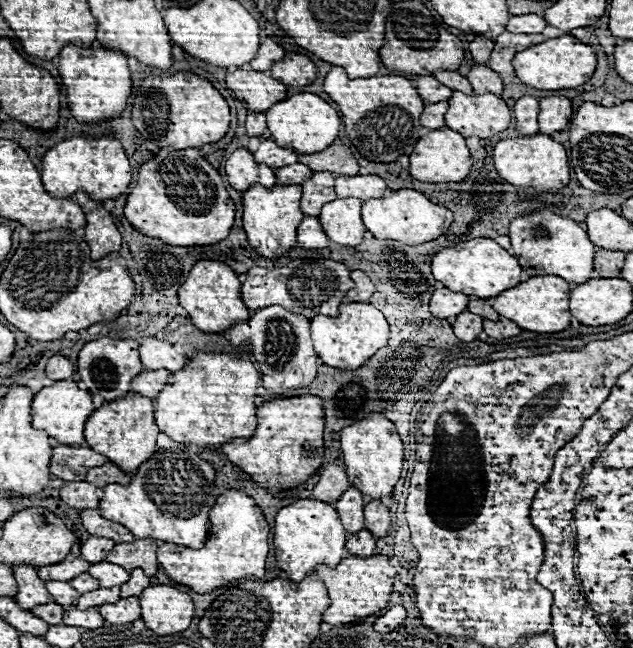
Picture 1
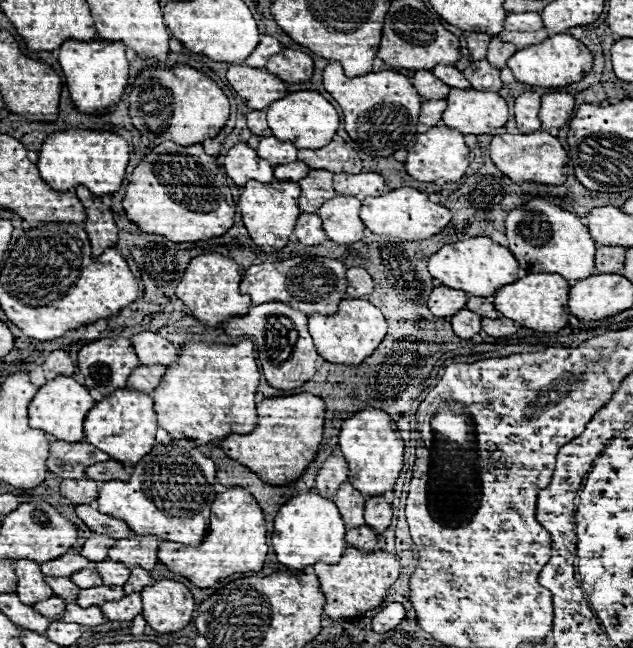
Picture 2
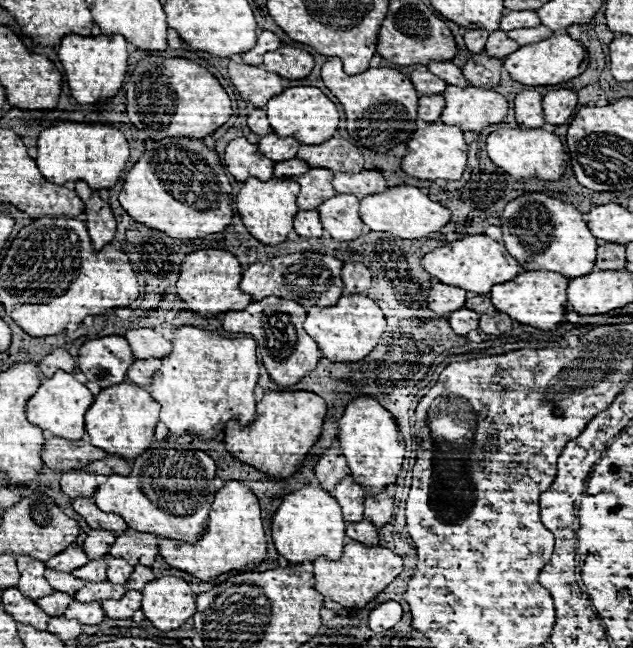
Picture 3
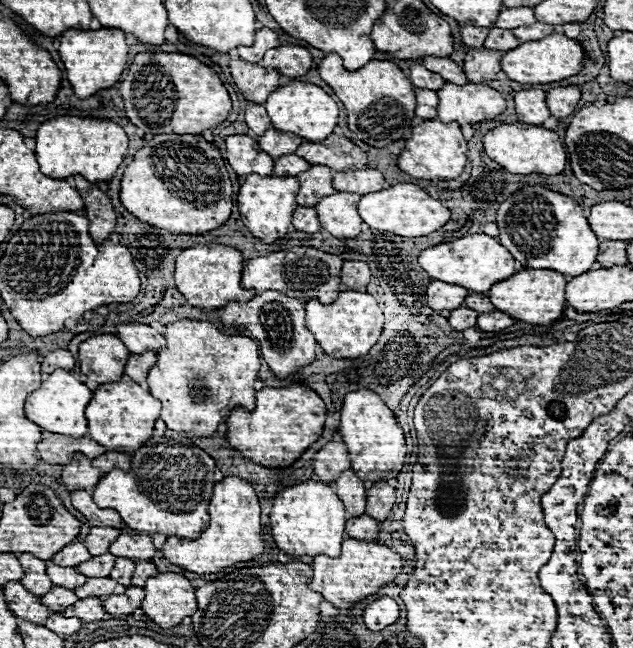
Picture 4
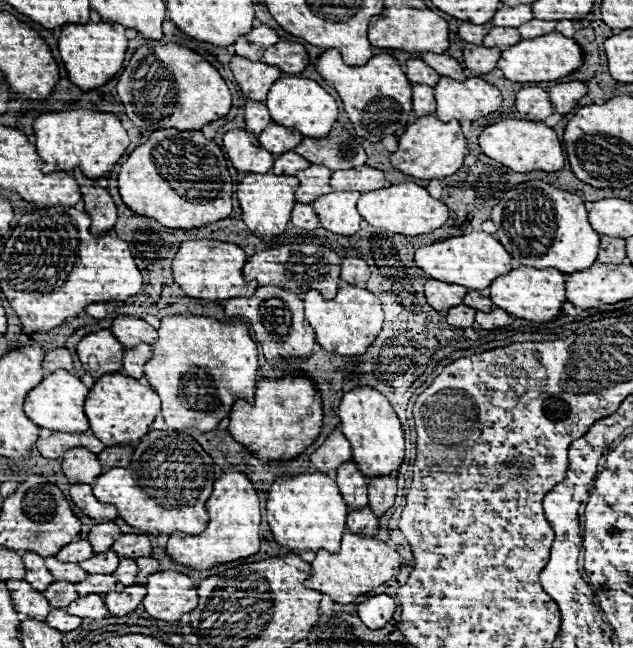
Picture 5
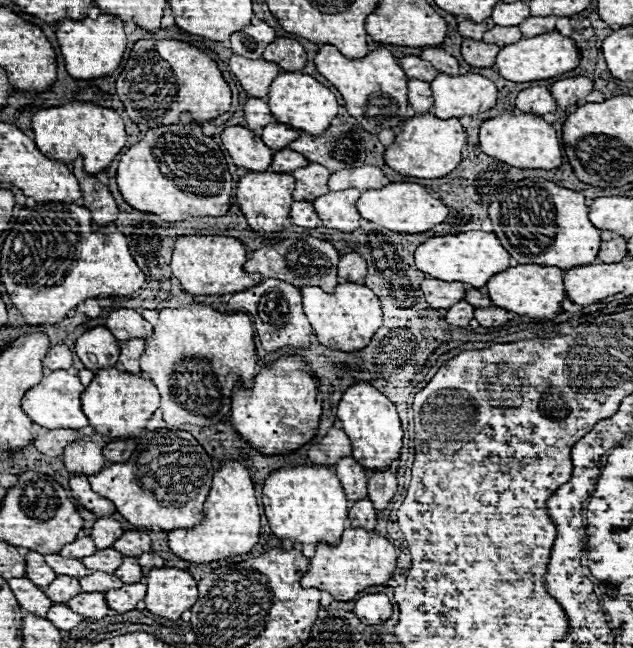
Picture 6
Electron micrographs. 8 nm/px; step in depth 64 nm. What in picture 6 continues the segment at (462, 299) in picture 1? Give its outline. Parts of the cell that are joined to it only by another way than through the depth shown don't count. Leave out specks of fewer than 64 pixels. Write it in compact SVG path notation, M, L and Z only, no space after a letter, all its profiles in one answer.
M424 278L424 282L420 284L420 290L424 292L426 302L432 308L450 308L452 304L460 302L464 298L464 284L458 282L444 282L444 280L434 280L434 278Z

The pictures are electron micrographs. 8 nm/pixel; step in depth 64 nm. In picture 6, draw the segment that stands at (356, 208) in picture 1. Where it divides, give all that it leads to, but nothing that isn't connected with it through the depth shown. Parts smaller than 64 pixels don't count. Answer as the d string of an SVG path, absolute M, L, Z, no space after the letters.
M346 188L340 192L328 192L316 198L312 204L326 228L334 228L340 232L354 232L360 226L358 224L360 214L354 208L358 196L360 190Z

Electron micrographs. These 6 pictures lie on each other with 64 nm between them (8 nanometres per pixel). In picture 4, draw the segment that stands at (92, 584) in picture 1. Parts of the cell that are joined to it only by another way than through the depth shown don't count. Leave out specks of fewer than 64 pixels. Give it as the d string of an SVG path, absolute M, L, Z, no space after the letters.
M106 552L102 556L92 556L88 562L78 564L76 570L82 572L84 576L88 576L88 578L102 578L102 576L108 576L112 572L114 560L116 560L116 556Z

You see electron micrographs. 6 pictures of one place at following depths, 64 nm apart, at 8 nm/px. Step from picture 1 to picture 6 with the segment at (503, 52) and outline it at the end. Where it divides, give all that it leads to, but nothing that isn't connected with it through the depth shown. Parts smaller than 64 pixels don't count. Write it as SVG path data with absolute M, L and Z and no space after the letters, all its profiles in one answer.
M494 26L484 34L484 42L500 44L500 46L514 44L520 38L522 38L522 32L518 28L498 28L498 26Z

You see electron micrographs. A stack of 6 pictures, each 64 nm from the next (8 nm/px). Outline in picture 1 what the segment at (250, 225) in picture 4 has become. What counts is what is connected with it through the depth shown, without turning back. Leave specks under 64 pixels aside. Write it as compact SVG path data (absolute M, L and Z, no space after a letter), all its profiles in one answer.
M252 184L242 196L244 208L244 230L252 248L256 248L266 258L282 256L288 248L296 244L296 228L302 220L300 210L302 188L296 184L274 184L272 188L264 188L260 184Z

